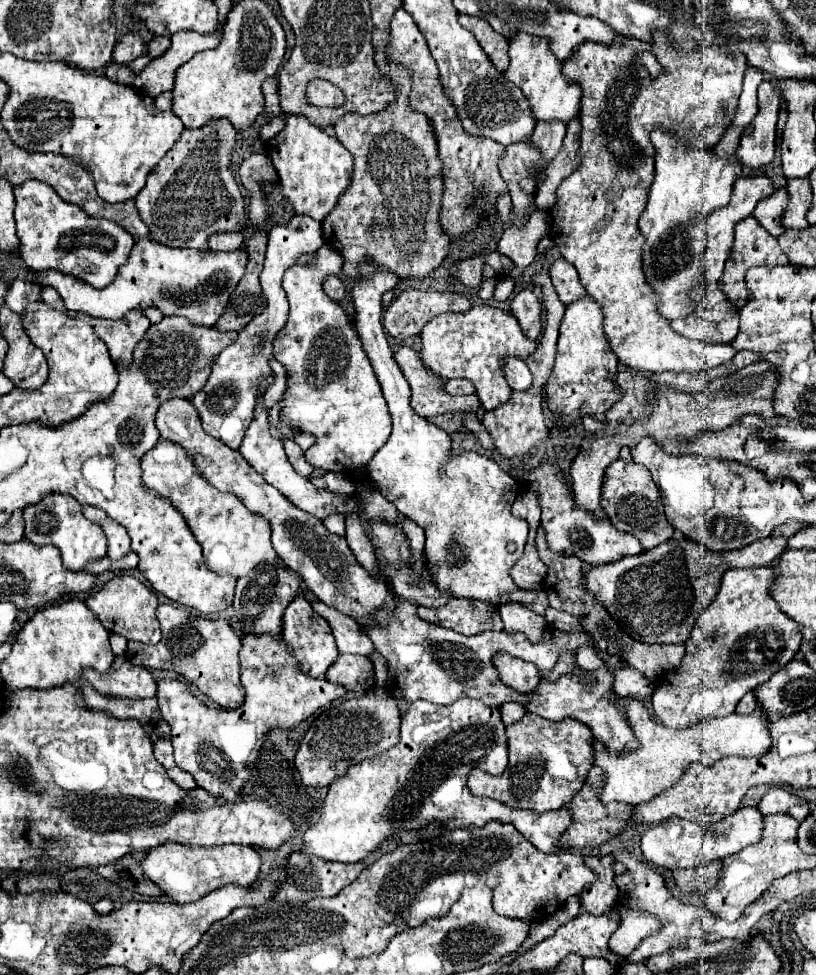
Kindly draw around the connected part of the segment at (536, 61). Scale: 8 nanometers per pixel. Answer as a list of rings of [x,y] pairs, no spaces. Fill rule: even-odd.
[[[528,34],[512,36],[510,38],[510,66],[506,68],[504,76],[522,90],[522,94],[528,100],[530,112],[534,114],[534,118],[538,122],[564,122],[564,124],[570,124],[574,118],[578,118],[582,90],[576,84],[570,84],[570,82],[564,80],[564,76],[562,76],[562,62],[556,60],[552,50],[548,48],[548,40],[540,40],[538,36],[528,36]]]

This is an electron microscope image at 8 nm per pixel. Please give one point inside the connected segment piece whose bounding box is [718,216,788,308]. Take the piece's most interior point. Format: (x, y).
(753, 246)

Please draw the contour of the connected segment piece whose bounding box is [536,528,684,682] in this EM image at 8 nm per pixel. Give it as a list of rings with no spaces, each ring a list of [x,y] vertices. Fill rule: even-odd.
[[[538,528],[538,536],[536,536],[536,546],[538,546],[538,554],[540,558],[544,560],[544,564],[548,566],[548,574],[544,578],[544,590],[548,594],[548,602],[552,608],[558,608],[558,610],[566,610],[570,614],[574,614],[584,632],[592,638],[594,646],[600,650],[600,652],[606,652],[610,656],[618,656],[622,658],[624,666],[628,668],[636,668],[640,670],[648,680],[656,680],[660,678],[662,672],[666,670],[672,670],[680,664],[682,656],[684,656],[684,644],[644,644],[644,642],[638,642],[634,638],[630,638],[626,632],[622,632],[618,628],[618,624],[610,618],[610,614],[606,612],[606,608],[596,600],[596,596],[592,596],[588,592],[588,588],[584,588],[584,572],[588,570],[588,564],[584,564],[578,556],[556,556],[556,552],[552,552],[548,548],[548,542],[546,542],[546,532],[542,528]]]

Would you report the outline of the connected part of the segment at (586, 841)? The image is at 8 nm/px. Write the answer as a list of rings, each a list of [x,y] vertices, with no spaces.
[[[592,766],[588,770],[588,776],[586,776],[586,782],[584,782],[582,790],[576,792],[576,796],[568,802],[568,810],[572,814],[572,824],[568,826],[568,830],[558,840],[558,846],[566,848],[566,850],[576,850],[576,848],[586,848],[586,846],[600,846],[602,842],[606,842],[612,836],[616,836],[618,832],[622,832],[624,824],[628,822],[632,806],[620,804],[620,802],[606,806],[598,800],[600,780],[602,780],[600,776],[602,776],[602,770],[598,766]]]

